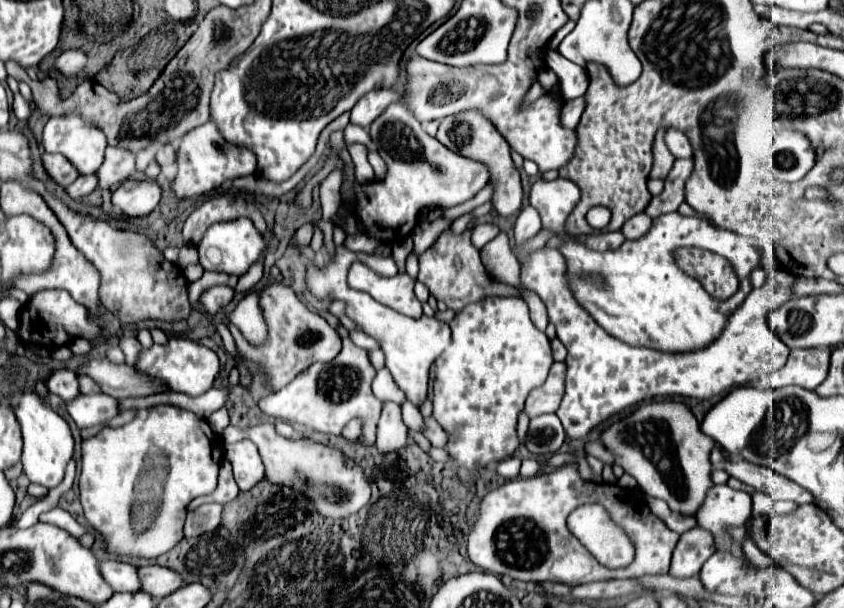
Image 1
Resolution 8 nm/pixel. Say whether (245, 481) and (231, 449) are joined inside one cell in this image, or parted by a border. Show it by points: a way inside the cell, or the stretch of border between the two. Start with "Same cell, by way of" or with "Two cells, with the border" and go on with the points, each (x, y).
Same cell, by way of (246, 462)

